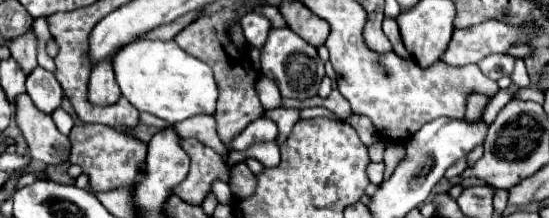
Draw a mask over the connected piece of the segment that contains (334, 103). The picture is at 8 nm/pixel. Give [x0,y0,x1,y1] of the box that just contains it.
[312,89,350,119]

